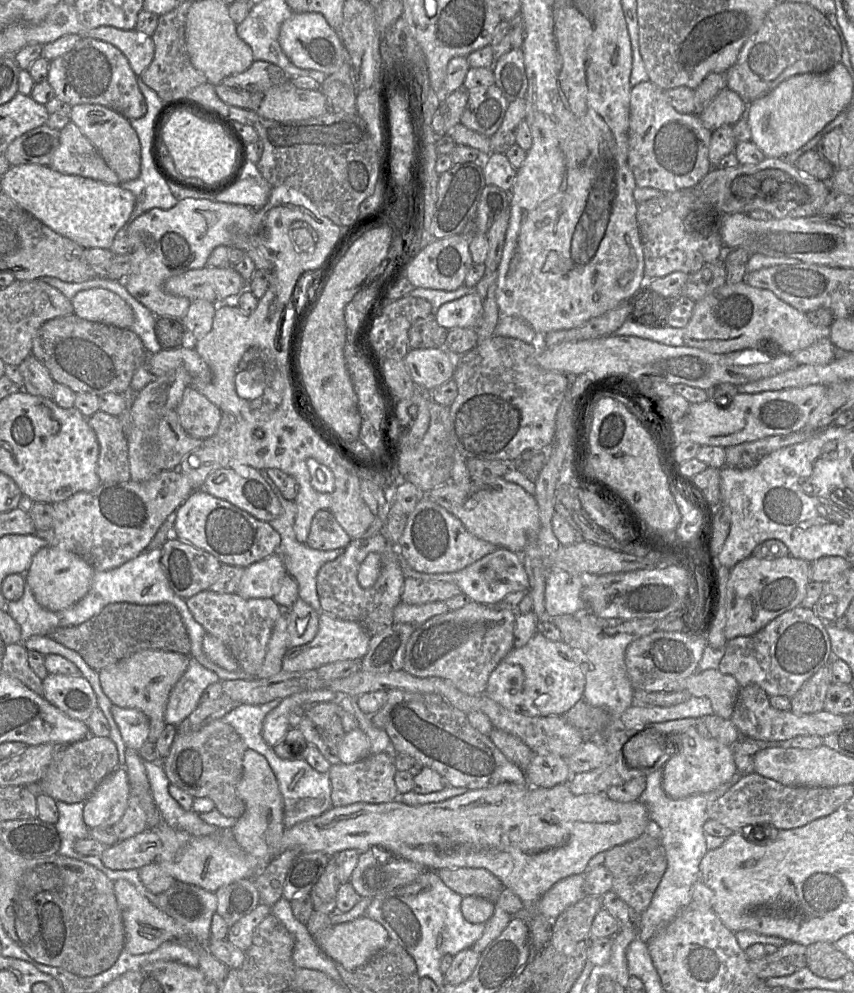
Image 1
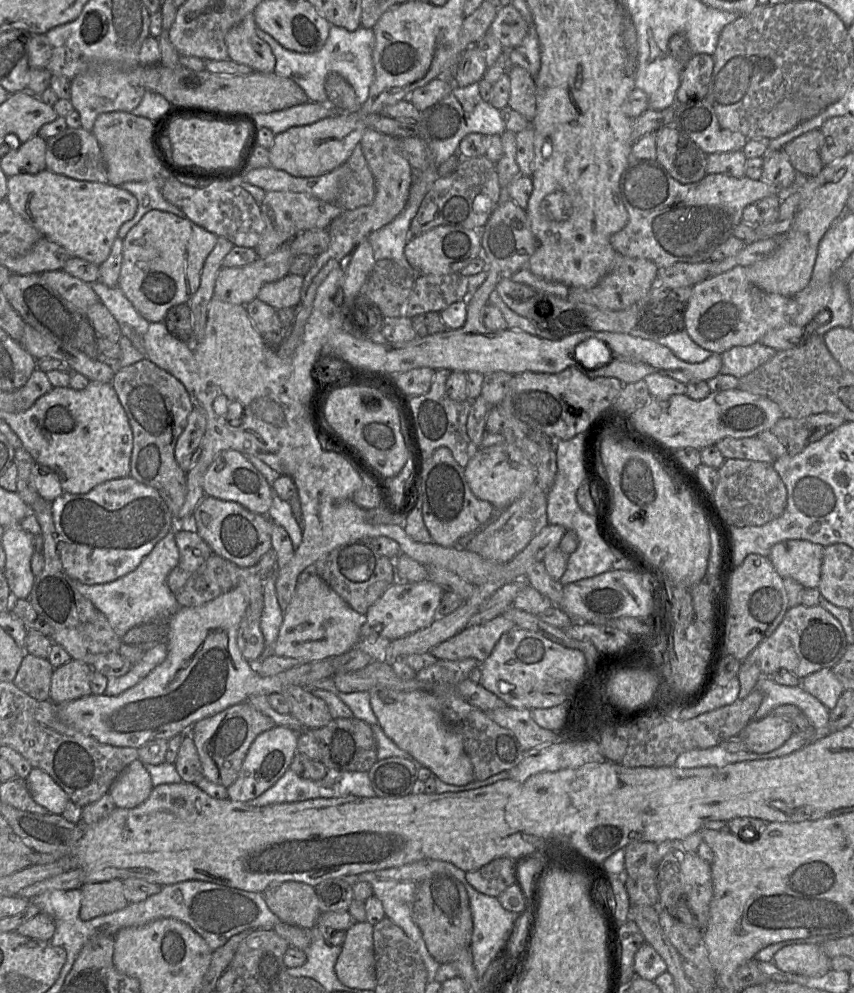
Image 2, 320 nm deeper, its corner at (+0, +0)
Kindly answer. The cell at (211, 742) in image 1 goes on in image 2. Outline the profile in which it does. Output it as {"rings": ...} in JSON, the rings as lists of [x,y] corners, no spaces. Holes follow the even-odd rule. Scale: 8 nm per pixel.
{"rings":[[[242,702],[196,722],[187,733],[191,734],[196,746],[204,777],[228,788],[237,779],[255,738],[274,726],[276,724],[270,717]]]}

